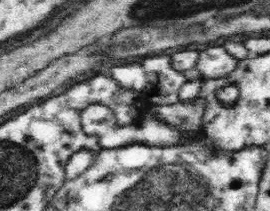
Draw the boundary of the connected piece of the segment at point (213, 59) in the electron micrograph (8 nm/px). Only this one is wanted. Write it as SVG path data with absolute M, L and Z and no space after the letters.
M215 46L205 52L201 52L201 58L197 62L197 70L203 74L202 78L225 78L231 72L236 71L242 65L241 58L229 54L225 48Z

